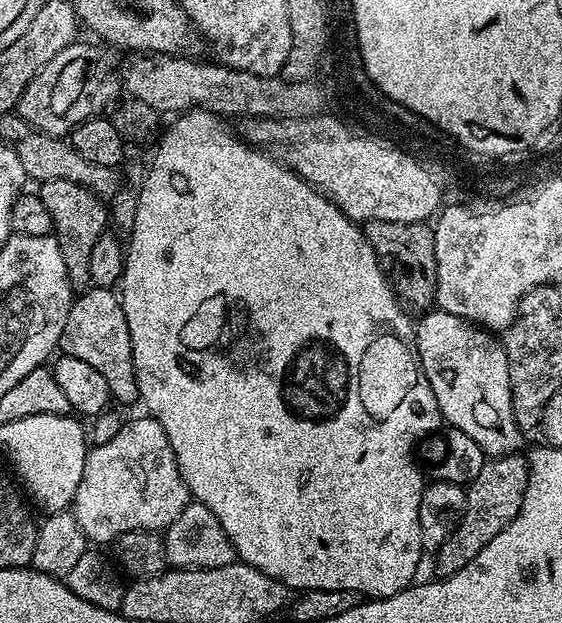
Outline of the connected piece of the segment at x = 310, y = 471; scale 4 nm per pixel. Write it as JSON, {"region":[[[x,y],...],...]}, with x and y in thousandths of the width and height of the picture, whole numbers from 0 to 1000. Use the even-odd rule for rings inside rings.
{"region":[[[351,172],[340,173],[333,180],[322,180],[311,193],[315,194],[299,209],[295,209],[297,205],[290,209],[288,218],[276,234],[279,239],[278,247],[270,252],[270,266],[265,263],[256,279],[256,292],[251,295],[244,319],[244,343],[238,350],[237,368],[224,387],[217,456],[210,464],[214,491],[221,494],[224,506],[224,525],[231,525],[238,596],[249,629],[247,642],[253,650],[256,644],[258,653],[263,655],[258,658],[295,692],[295,698],[302,705],[302,717],[310,724],[310,737],[317,743],[317,756],[331,775],[336,793],[347,803],[358,804],[377,822],[381,833],[388,833],[388,839],[395,839],[395,852],[402,852],[422,896],[432,905],[480,923],[480,929],[502,934],[520,949],[607,945],[609,949],[630,949],[635,955],[646,955],[655,961],[674,961],[714,952],[717,945],[735,937],[738,926],[733,925],[738,923],[740,912],[747,907],[747,892],[756,886],[751,878],[744,827],[747,825],[747,803],[758,783],[758,770],[754,772],[746,750],[740,748],[738,737],[733,735],[733,719],[738,717],[740,708],[751,706],[760,695],[772,693],[781,682],[786,682],[779,640],[772,640],[772,628],[765,621],[758,602],[747,594],[747,575],[737,552],[735,517],[731,514],[726,517],[724,506],[717,502],[721,498],[705,472],[699,470],[696,456],[683,441],[683,433],[676,430],[667,403],[658,396],[655,385],[648,382],[646,366],[635,356],[616,348],[593,323],[575,316],[555,297],[546,297],[525,274],[511,271],[489,250],[436,230],[415,209],[413,215],[399,202],[402,194],[397,186],[386,186],[383,181],[372,180],[368,173]]]}

